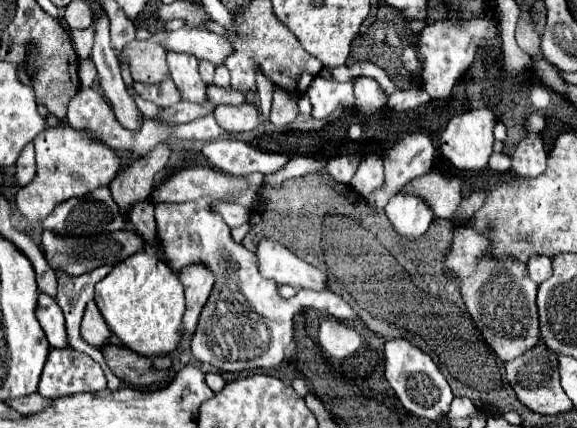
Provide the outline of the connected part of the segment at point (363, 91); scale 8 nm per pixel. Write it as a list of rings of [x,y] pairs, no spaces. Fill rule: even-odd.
[[[357,76],[353,88],[355,88],[355,106],[363,116],[371,116],[387,104],[385,96],[388,95],[387,92],[371,76]]]

